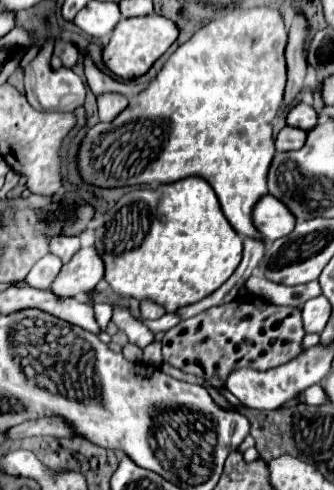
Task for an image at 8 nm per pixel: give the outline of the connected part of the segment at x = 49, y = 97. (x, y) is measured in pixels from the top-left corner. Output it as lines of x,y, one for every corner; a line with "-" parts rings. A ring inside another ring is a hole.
48,37
38,55
24,67
24,89
26,89
26,99
34,109
40,111
74,111
84,103
86,97
86,87
82,79
74,73
68,71
66,67
62,69
52,69
50,57
52,57
52,47
54,47
54,37

